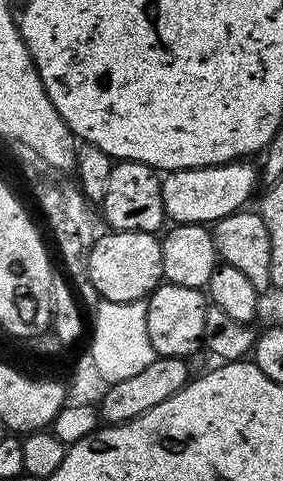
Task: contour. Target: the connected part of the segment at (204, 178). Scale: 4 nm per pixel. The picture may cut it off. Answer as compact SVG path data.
M238 161L236 163L220 163L214 167L192 167L186 171L170 171L162 178L161 188L163 189L163 209L166 220L178 223L200 223L212 225L219 222L223 217L233 215L242 210L245 203L253 195L253 186L258 186L259 171L252 162Z

